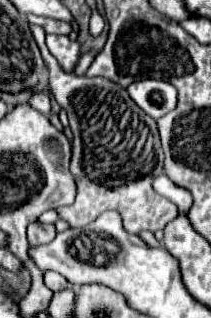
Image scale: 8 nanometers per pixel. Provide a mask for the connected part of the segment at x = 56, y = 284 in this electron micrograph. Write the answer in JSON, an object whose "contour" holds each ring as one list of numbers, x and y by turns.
{"contour":[[45,272,45,286,51,288,53,292,59,290,77,290,73,284,69,284,63,276,59,276,57,272]]}

